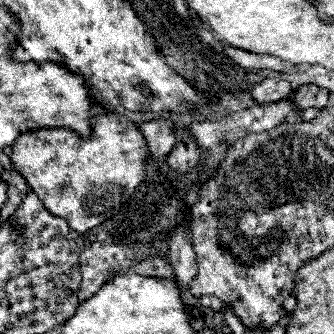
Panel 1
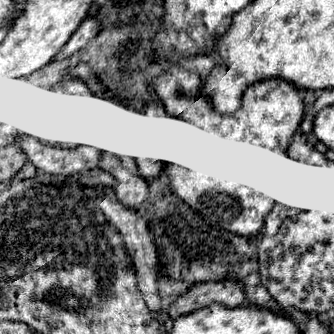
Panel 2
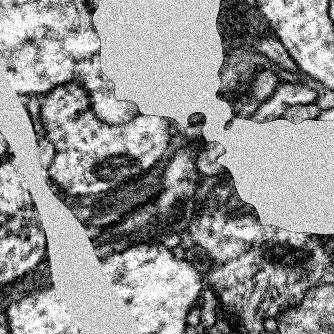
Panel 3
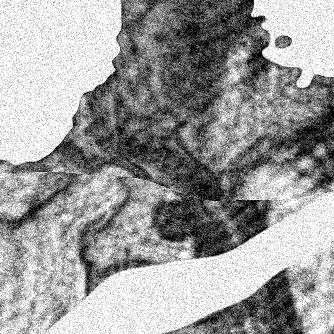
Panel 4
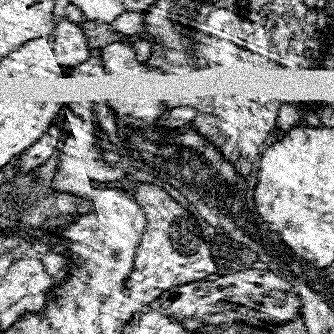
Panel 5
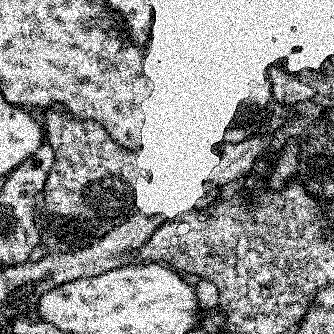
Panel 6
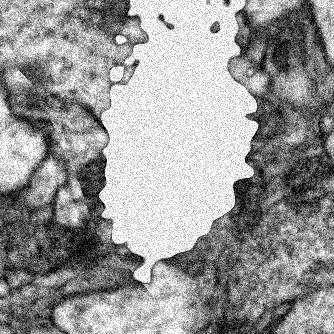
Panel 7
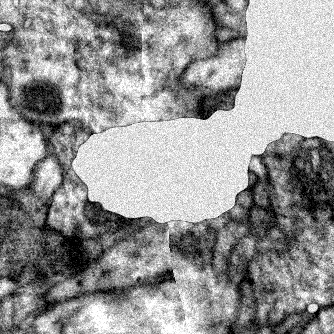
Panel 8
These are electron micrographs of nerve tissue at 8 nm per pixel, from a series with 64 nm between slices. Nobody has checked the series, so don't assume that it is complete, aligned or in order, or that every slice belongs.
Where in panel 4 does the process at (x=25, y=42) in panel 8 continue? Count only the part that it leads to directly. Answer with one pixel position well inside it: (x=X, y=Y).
(x=20, y=292)

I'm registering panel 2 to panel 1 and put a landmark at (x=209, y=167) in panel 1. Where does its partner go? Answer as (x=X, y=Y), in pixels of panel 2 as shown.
(x=112, y=206)

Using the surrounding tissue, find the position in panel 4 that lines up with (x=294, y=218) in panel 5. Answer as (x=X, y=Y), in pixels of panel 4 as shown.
(x=313, y=275)

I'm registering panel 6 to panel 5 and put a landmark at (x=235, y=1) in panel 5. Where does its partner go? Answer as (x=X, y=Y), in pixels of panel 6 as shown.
(x=294, y=260)

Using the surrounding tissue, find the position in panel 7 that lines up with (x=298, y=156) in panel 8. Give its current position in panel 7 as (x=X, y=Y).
(x=296, y=162)

